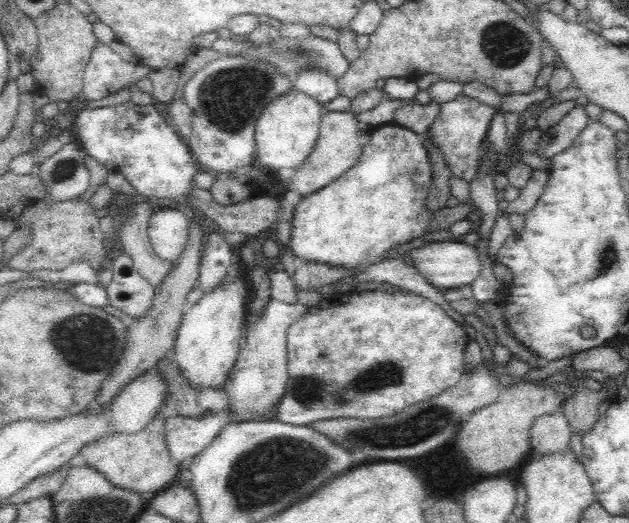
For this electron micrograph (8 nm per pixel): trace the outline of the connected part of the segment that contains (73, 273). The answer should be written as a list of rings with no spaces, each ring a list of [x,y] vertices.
[[[76,260],[74,264],[66,266],[64,270],[36,270],[32,272],[32,278],[40,278],[44,282],[68,282],[68,284],[100,284],[100,272],[96,272],[90,262]]]

